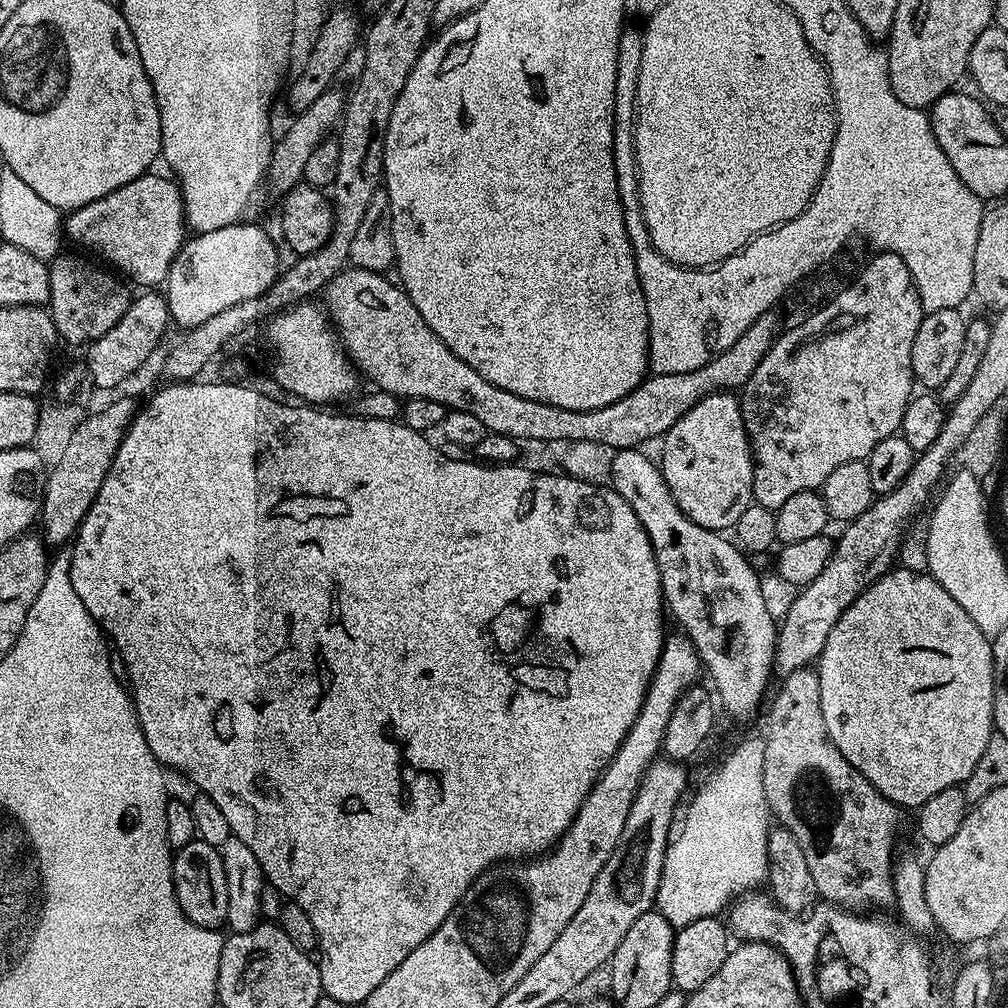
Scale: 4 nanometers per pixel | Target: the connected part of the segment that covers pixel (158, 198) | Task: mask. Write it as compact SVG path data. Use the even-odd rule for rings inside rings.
M152 175L134 178L134 182L118 186L114 194L98 198L98 202L71 209L62 224L62 232L67 239L69 236L74 243L93 248L113 264L113 269L121 268L129 281L146 284L142 286L165 283L171 264L186 239L184 197L180 194L179 183L167 175Z

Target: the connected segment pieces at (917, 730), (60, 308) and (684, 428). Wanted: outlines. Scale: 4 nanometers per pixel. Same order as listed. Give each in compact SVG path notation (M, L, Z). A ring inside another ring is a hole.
M893 567L885 576L879 576L865 592L858 597L851 606L834 622L834 630L830 630L830 638L826 638L826 646L822 650L818 661L820 673L820 697L822 698L822 718L826 718L826 730L838 746L842 758L854 766L870 781L882 795L900 805L901 809L919 810L934 794L939 794L947 788L954 788L963 785L964 781L970 778L974 766L978 766L978 758L982 758L982 750L986 750L986 742L994 735L994 721L992 719L992 699L996 697L998 681L996 681L996 668L992 654L993 641L984 635L982 630L942 590L940 583L927 571L915 572L912 568Z
M61 254L48 264L50 298L47 307L52 313L56 335L68 344L88 346L101 338L125 314L130 301L129 285L123 279L115 280L111 271L103 272L80 256Z
M731 391L715 392L698 402L662 438L661 472L670 486L670 494L678 502L688 519L712 532L723 533L735 529L742 510L754 503L752 499L752 443L744 429L740 401Z

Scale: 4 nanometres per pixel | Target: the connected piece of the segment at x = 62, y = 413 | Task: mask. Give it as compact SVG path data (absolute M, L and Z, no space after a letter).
M162 342L150 352L150 355L144 359L140 366L136 367L130 375L125 376L112 388L95 387L93 393L96 397L85 408L78 403L78 400L73 402L55 402L56 404L48 406L47 404L43 405L40 409L38 428L30 446L42 458L44 464L51 466L58 463L59 459L63 457L63 451L66 450L67 443L70 442L71 435L81 425L81 422L85 420L87 413L98 413L100 410L106 410L112 402L118 402L119 399L128 397L137 399L140 397L140 394L143 393L142 395L145 395L148 391L151 391L161 381L163 367L166 366L167 355L170 354L171 349L171 343Z

